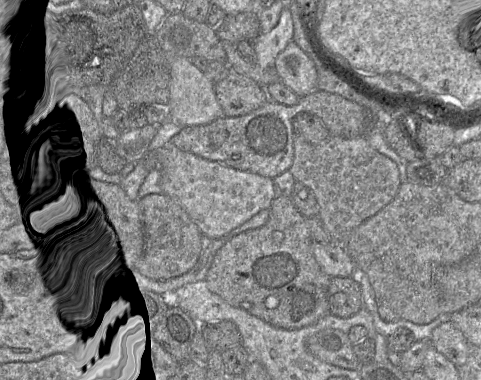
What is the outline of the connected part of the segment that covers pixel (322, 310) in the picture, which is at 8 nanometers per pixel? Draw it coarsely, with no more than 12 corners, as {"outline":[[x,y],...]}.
{"outline":[[276,195],[268,222],[230,237],[205,283],[297,330],[364,307],[329,278],[307,220]]}

